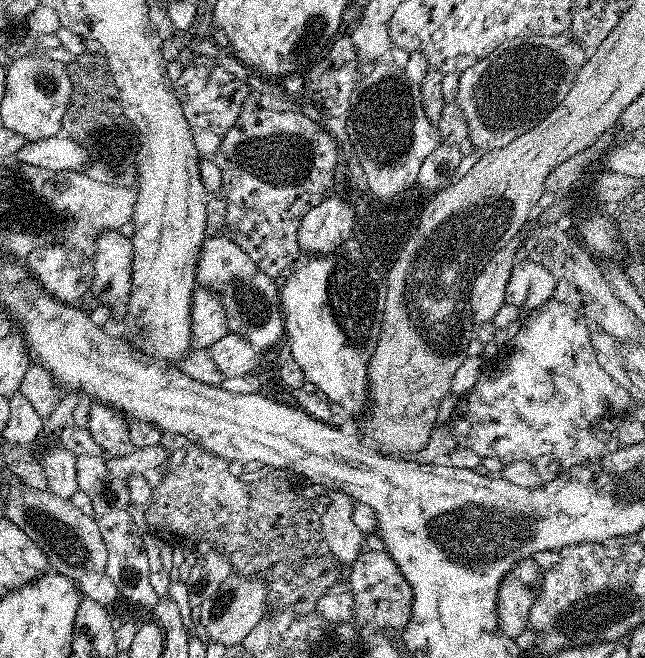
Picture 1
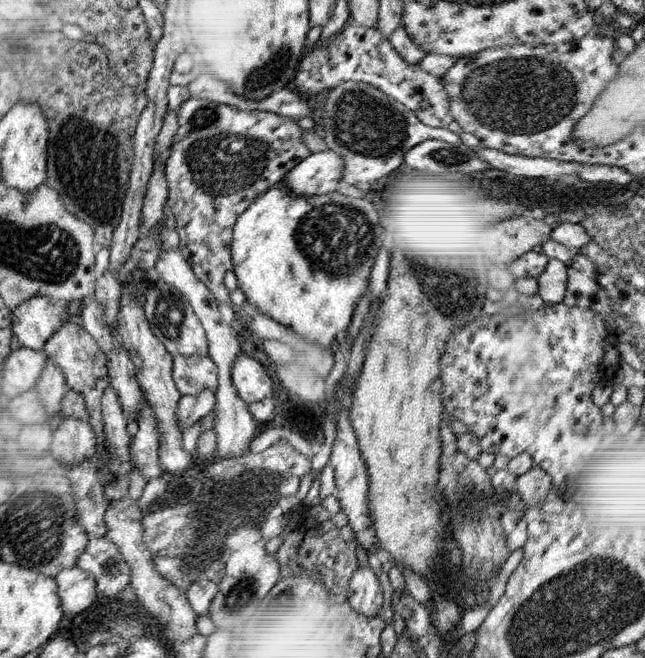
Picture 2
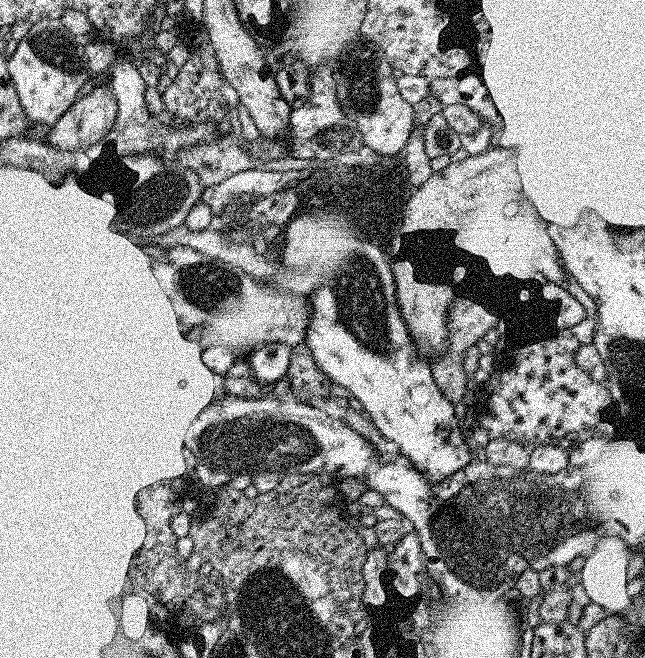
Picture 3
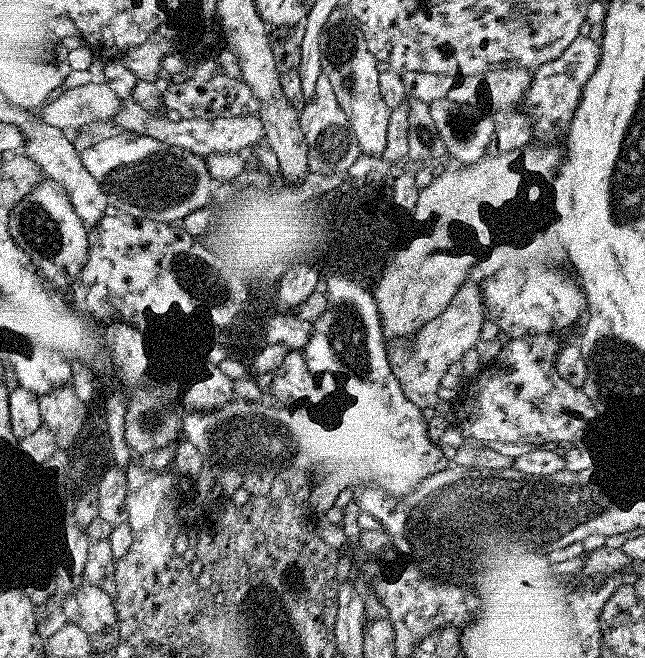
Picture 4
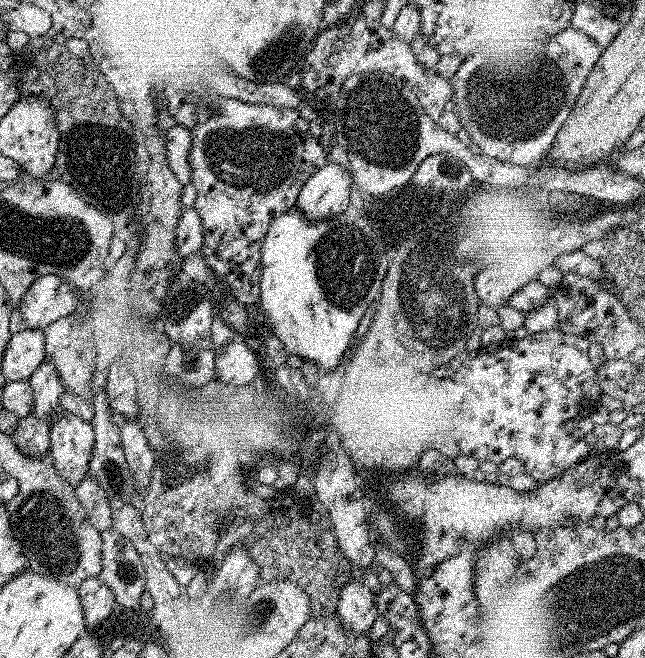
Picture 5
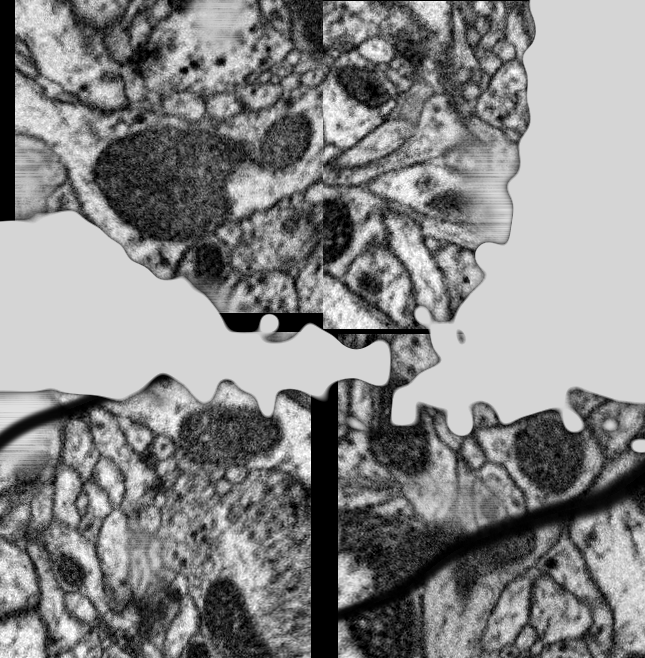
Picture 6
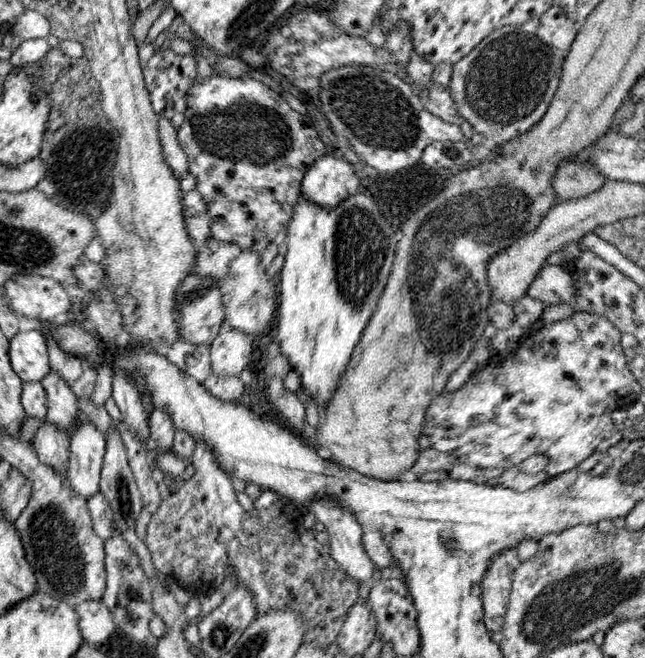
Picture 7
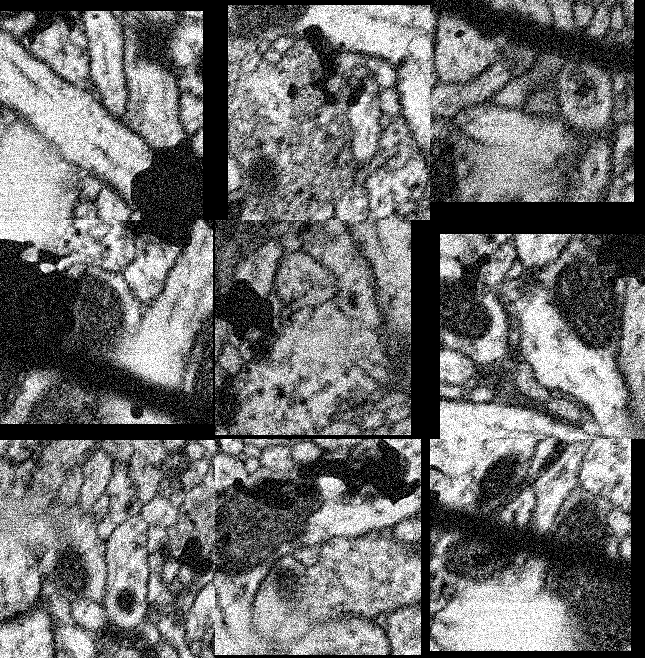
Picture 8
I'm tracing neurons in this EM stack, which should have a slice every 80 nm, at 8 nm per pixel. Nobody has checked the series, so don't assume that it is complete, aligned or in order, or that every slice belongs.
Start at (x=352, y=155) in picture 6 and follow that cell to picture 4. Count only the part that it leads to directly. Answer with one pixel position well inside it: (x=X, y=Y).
(x=94, y=103)

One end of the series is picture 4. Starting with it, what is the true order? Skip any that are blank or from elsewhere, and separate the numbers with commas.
4, 3, 6, 8, 1, 7, 5, 2

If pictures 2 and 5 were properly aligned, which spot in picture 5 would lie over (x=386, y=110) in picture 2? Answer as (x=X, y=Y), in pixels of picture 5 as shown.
(x=402, y=112)

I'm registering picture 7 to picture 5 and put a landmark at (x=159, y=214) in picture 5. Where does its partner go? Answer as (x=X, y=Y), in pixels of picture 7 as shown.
(x=150, y=207)

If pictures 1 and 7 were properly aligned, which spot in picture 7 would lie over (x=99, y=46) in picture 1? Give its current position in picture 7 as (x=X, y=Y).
(x=88, y=48)

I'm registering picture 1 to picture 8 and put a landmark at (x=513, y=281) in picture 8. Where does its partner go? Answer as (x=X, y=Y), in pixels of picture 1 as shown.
(x=294, y=278)

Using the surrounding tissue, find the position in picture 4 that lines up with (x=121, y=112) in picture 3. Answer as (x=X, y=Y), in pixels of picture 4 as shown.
(x=111, y=104)

